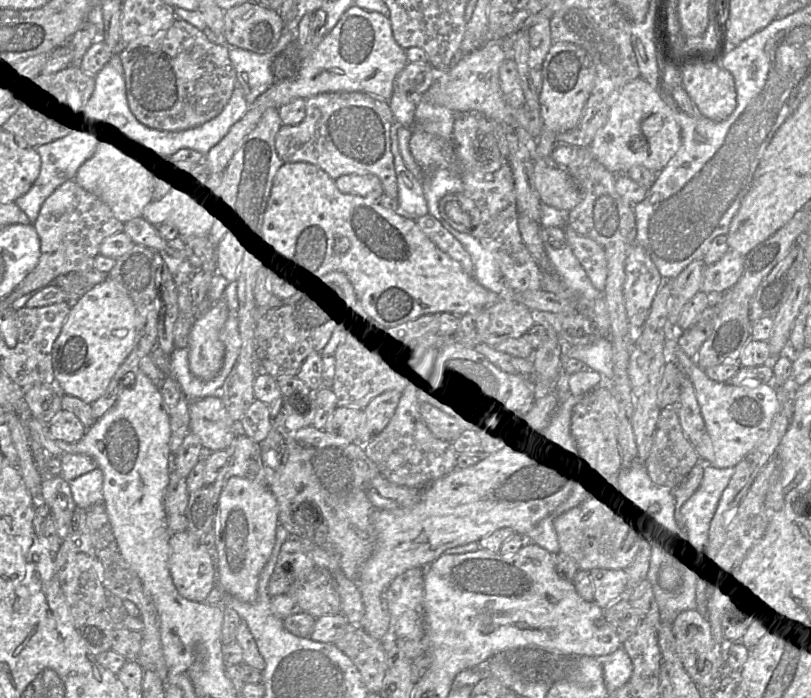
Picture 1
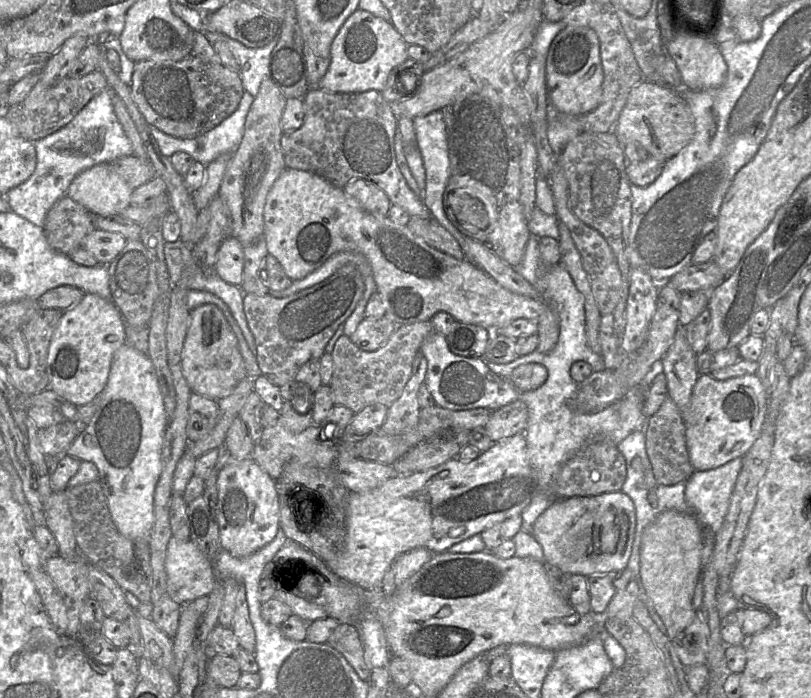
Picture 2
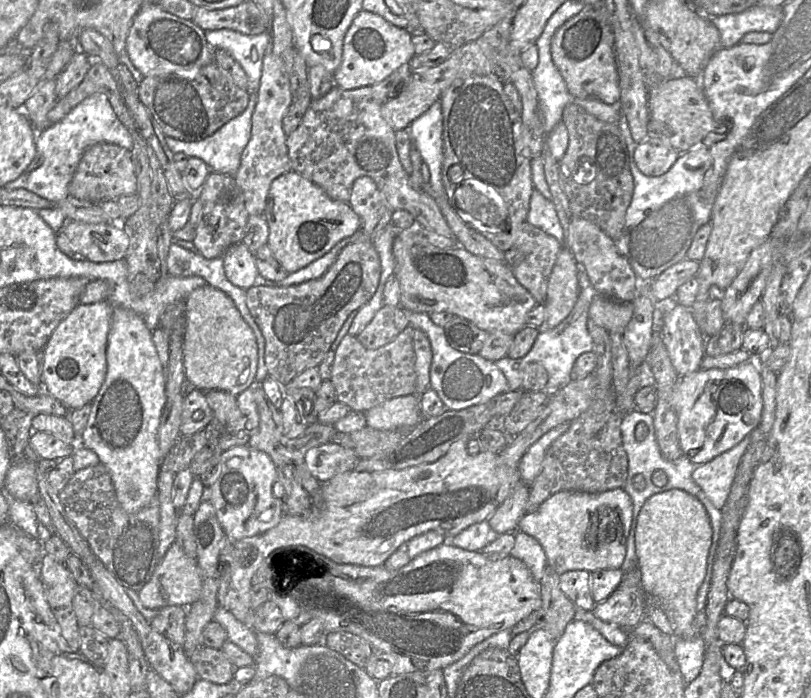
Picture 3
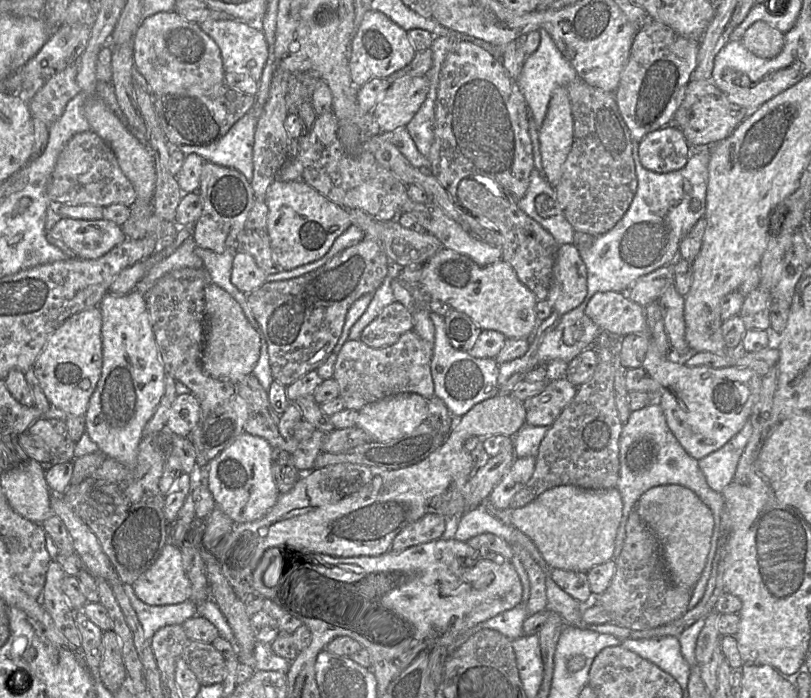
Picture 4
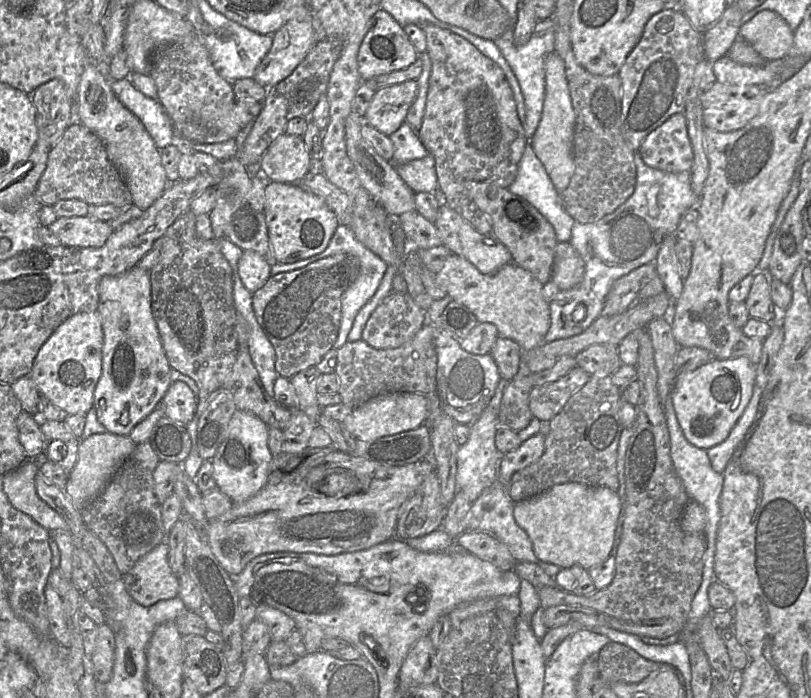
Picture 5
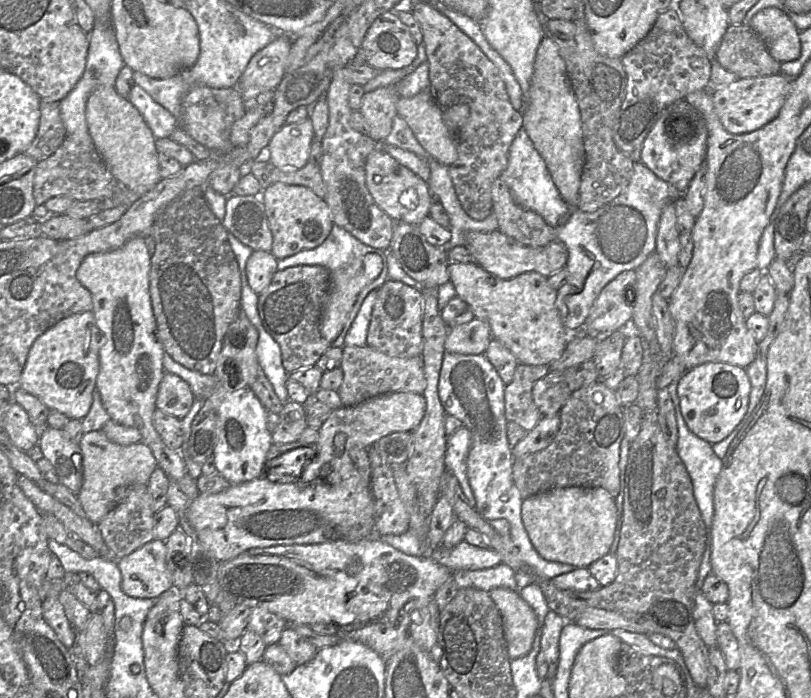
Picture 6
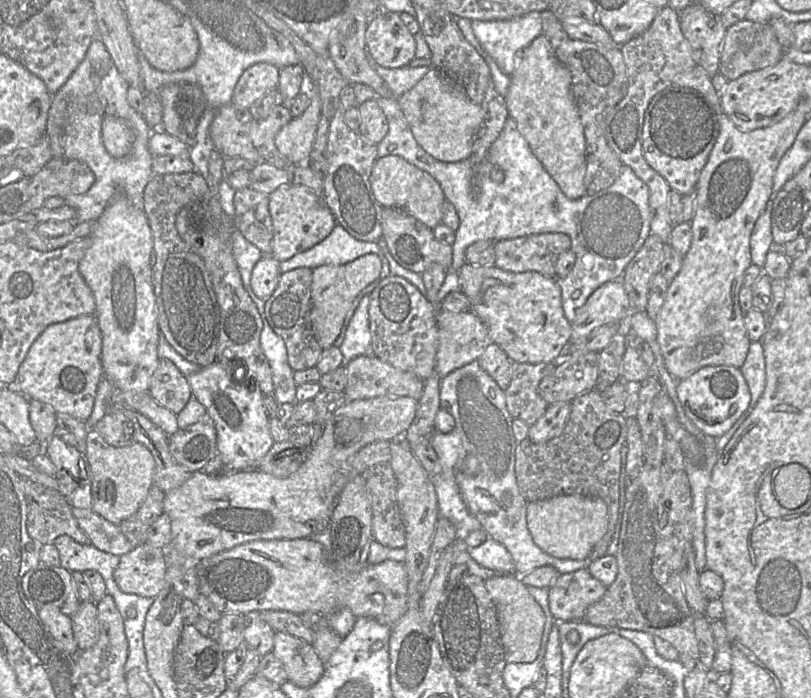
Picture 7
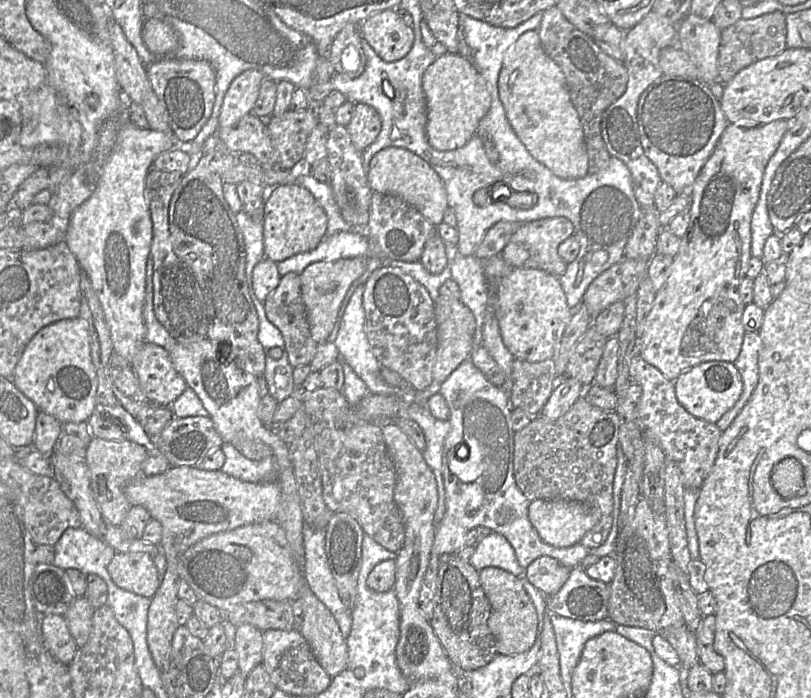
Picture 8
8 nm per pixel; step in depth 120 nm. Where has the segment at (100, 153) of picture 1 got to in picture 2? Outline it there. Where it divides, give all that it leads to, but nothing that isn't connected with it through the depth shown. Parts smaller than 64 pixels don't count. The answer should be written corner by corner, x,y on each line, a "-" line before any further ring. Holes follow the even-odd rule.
102,163
78,174
67,195
93,215
111,216
130,206
132,192
113,163

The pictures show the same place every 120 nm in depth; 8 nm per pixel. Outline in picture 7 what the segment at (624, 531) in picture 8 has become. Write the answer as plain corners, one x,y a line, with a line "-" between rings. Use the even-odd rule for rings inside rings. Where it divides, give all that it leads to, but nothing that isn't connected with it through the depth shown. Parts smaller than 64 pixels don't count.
644,463
638,471
637,475
635,477
626,476
625,482
625,502
622,512
618,545
615,553
617,560
617,575
613,583
606,588
606,592
604,593
603,597
587,608
583,620
592,625
625,628
630,630
643,631
653,636
658,636
663,640
668,641
673,647
675,647
679,655
688,655
693,659
699,659
698,641
694,631
694,614
687,603
681,578
682,560
686,544
688,542
693,543
694,514
692,510
690,483
687,474
685,470
672,470
664,463
661,466
652,466
648,463

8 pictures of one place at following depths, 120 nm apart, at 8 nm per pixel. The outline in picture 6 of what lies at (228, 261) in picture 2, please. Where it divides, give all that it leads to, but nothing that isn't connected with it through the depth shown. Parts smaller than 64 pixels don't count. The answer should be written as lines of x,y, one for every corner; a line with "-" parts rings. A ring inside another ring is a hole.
254,251
246,263
246,275
251,289
260,294
271,283
277,271
278,259
271,252

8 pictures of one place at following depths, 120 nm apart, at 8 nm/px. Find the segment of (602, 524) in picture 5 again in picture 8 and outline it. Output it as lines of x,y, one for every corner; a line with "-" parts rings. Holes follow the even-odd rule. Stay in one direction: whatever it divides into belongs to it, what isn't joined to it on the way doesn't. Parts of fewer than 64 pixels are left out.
535,499
530,501
528,518
544,542
554,547
564,548
581,541
583,536
599,521
600,510
595,505
585,502

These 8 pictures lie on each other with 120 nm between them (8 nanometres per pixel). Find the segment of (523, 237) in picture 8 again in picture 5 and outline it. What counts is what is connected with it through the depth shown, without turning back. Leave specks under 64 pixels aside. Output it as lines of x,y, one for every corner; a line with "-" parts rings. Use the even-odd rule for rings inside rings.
447,204
440,205
434,225
442,240
442,245
445,245
453,254
468,260
483,274
491,274
512,262
509,250
493,234
479,233

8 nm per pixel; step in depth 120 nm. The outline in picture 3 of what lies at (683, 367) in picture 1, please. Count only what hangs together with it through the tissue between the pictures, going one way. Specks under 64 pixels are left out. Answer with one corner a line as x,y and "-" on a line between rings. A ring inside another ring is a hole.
752,359
730,369
699,369
680,376
673,405
683,454
694,465
705,464
733,448
759,425
763,408
759,365

